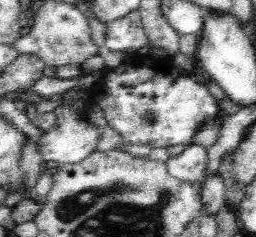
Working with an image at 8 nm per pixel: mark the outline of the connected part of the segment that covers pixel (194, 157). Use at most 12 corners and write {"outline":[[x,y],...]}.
{"outline":[[193,143],[165,164],[170,177],[201,187],[206,148]]}

